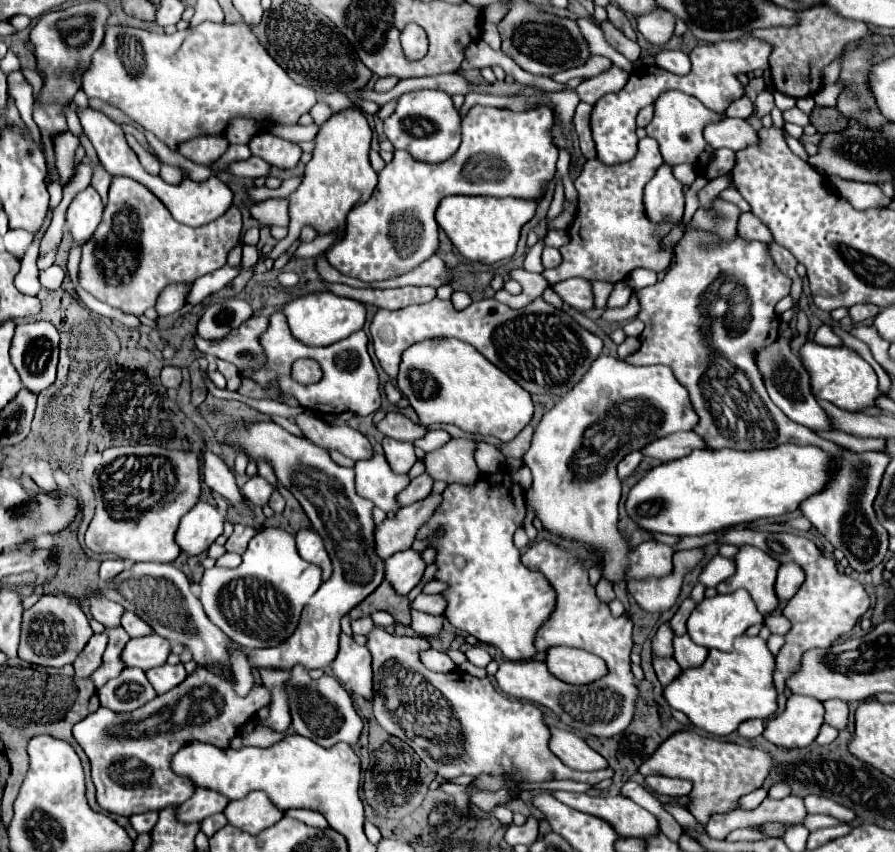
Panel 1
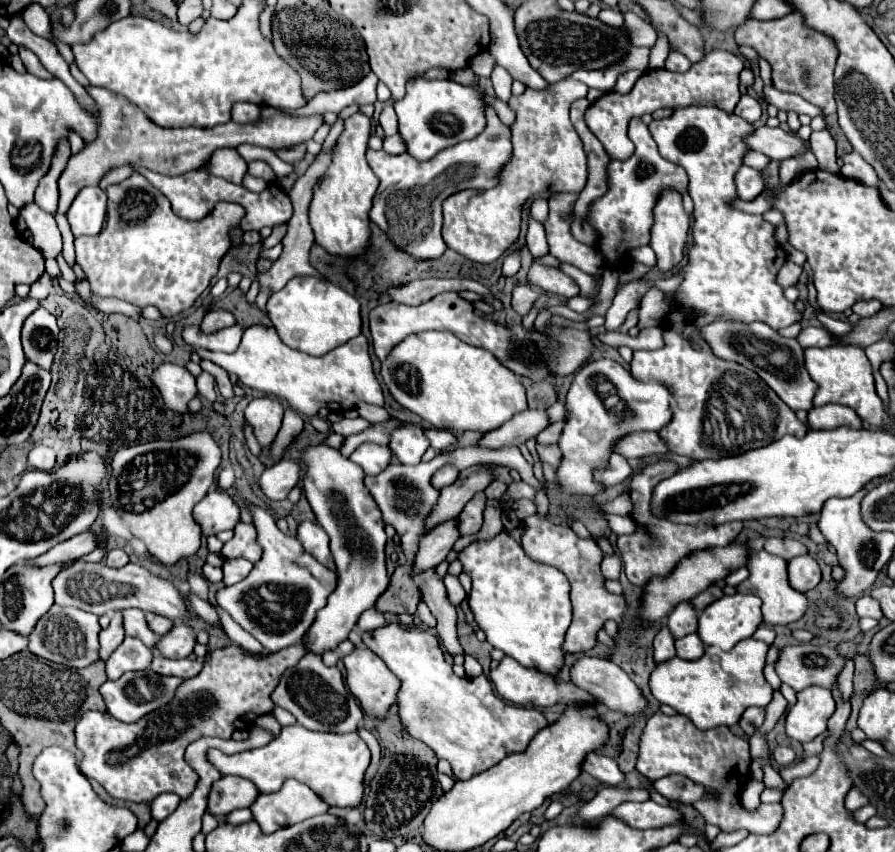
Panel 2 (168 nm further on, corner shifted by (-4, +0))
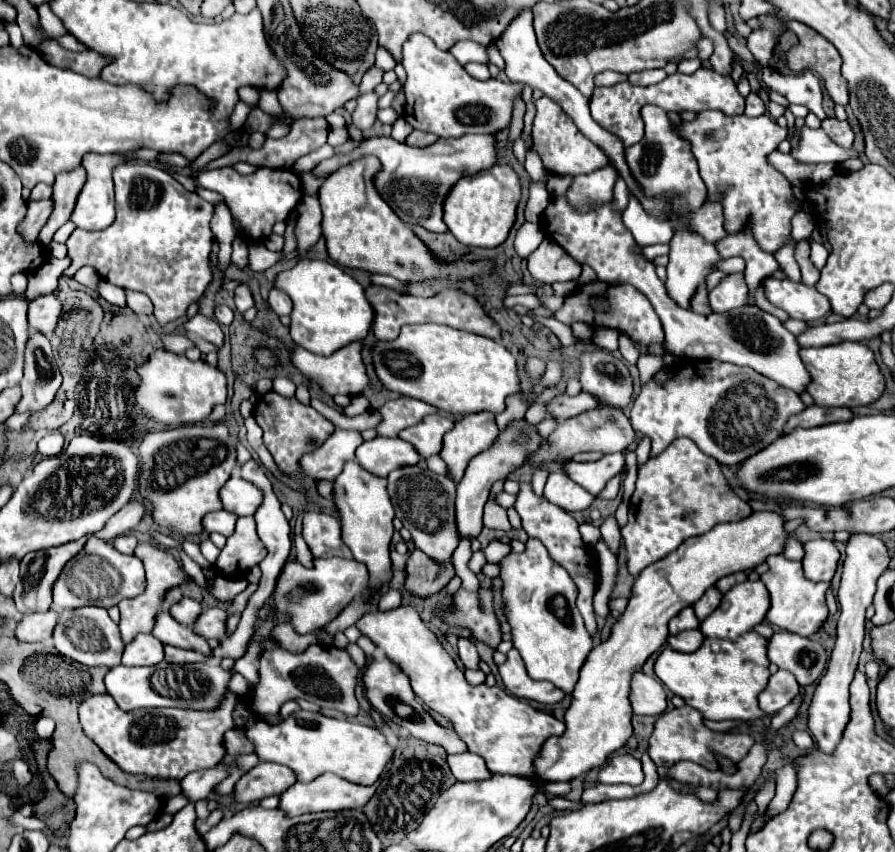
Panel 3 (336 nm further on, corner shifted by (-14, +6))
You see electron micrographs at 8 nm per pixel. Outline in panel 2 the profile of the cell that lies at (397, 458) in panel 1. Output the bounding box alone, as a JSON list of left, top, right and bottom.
[389,423,429,465]

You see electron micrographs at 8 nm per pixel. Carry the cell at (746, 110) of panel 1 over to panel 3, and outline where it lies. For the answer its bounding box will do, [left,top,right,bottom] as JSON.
[745,93,765,117]

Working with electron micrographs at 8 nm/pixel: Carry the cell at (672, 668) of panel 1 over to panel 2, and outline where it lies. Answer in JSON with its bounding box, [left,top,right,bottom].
[653,627,675,663]

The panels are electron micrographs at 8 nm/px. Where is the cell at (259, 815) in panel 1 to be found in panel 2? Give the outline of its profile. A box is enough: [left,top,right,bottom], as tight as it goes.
[251,779,329,833]

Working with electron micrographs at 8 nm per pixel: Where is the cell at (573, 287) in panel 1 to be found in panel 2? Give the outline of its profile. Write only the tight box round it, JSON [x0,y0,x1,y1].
[527,259,579,297]

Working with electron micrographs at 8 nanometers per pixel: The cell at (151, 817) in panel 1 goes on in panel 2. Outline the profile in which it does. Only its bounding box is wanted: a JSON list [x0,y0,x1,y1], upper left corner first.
[151,793,181,821]

